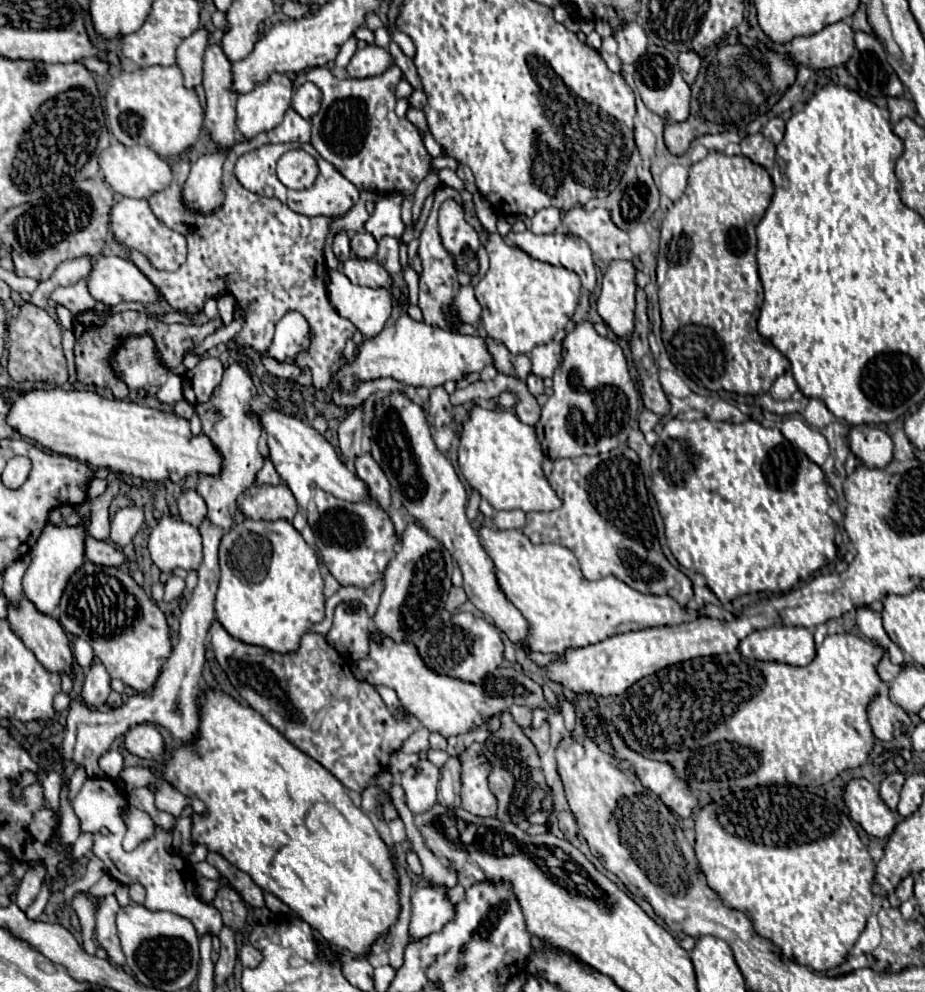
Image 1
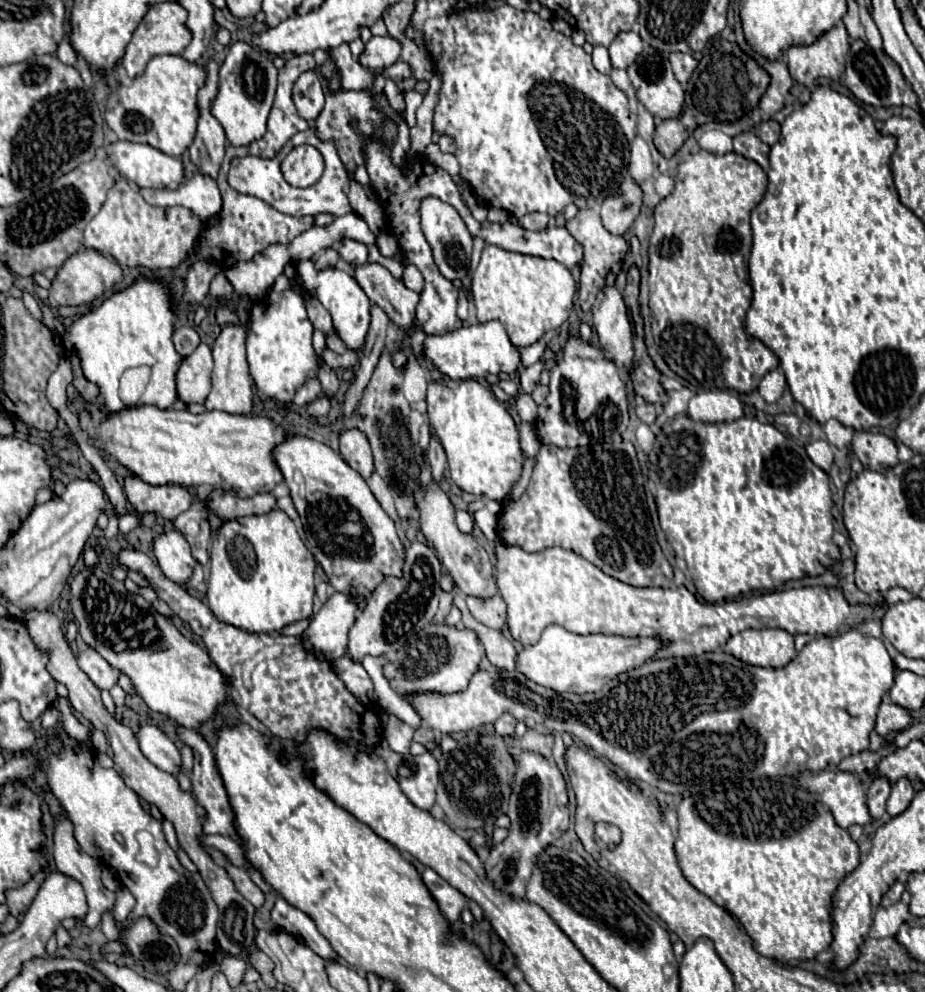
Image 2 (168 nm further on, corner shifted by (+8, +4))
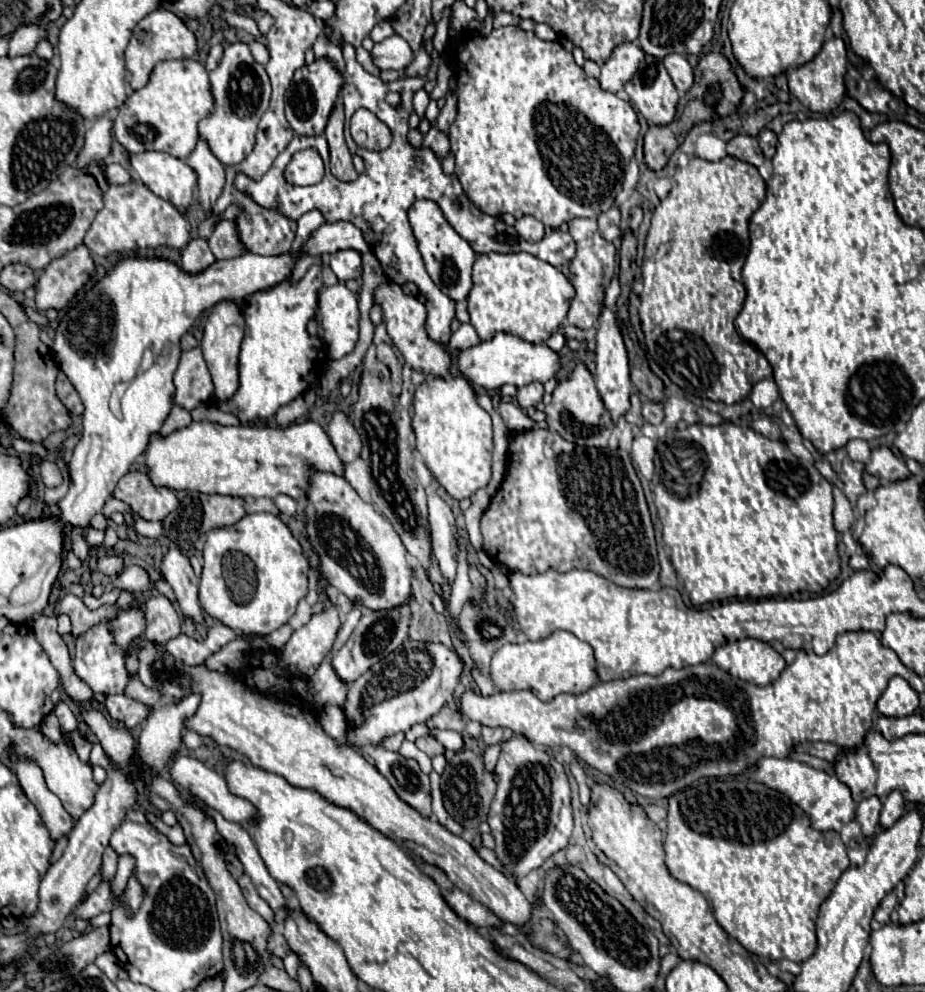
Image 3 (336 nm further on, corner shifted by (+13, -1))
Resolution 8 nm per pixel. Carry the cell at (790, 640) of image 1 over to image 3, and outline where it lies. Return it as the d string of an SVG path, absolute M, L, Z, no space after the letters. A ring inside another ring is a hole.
M755 638L720 645L715 649L712 660L731 676L759 686L777 680L785 668L783 656L771 648L771 644Z

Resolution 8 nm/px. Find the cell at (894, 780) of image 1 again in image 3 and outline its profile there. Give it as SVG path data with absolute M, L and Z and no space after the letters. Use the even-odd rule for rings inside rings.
M877 796L865 798L863 802L857 804L855 820L861 824L865 836L873 836L879 826L879 812L881 812L881 800Z

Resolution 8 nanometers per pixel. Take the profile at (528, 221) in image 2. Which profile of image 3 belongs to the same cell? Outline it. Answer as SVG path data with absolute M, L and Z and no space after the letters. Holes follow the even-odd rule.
M523 216L515 222L515 230L527 240L527 242L539 242L543 238L543 224L533 216Z

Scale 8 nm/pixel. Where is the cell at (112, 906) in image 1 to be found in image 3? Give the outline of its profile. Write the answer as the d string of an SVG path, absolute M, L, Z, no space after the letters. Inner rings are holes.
M107 848L103 854L103 866L101 866L101 876L103 880L113 880L117 874L117 854Z

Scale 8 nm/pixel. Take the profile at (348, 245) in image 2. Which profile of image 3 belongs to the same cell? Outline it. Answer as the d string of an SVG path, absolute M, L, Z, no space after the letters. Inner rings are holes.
M339 250L331 254L331 270L343 282L349 278L359 278L363 272L361 254L355 250Z

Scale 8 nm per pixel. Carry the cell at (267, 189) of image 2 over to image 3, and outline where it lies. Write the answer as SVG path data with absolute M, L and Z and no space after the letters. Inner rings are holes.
M343 44L343 58L345 58L345 66L347 70L344 72L343 84L343 106L345 115L344 137L347 140L347 146L353 154L361 156L365 162L365 174L361 174L355 182L339 182L329 170L329 155L325 144L324 135L318 136L299 136L295 134L293 140L289 142L289 146L275 158L273 166L269 168L269 172L261 178L261 180L253 180L243 172L237 172L235 176L235 188L251 194L251 198L263 206L263 208L271 208L277 210L279 214L291 218L291 220L299 220L305 212L309 210L319 210L327 222L339 222L339 220L347 220L353 222L357 228L361 228L367 244L371 246L373 254L379 258L385 276L391 282L397 284L405 284L405 282L415 282L421 296L425 296L425 304L427 304L427 336L439 344L447 344L451 338L451 320L455 316L455 302L443 294L433 280L429 278L422 256L417 250L417 242L413 236L413 230L409 226L407 220L407 210L409 206L419 200L419 198L429 198L435 200L439 204L439 208L443 210L445 218L449 220L449 224L459 230L459 234L471 244L471 248L477 254L487 254L487 252L529 252L549 264L553 264L555 268L561 268L565 264L569 264L575 256L575 242L567 232L561 230L553 230L549 236L545 236L543 240L531 244L527 240L523 240L513 226L507 226L505 222L501 222L499 218L493 218L489 214L483 214L479 208L475 208L463 194L461 184L457 180L457 176L447 176L441 170L441 162L437 160L437 156L427 150L427 148L411 148L407 142L407 118L413 112L413 94L417 90L423 88L423 78L405 78L405 80L395 80L391 84L383 84L381 78L365 72L361 68L361 64L355 60L355 48L351 44ZM389 90L395 90L401 94L401 104L399 106L391 106L385 100L385 94ZM357 108L367 108L371 110L383 124L389 124L389 130L393 134L393 142L389 144L389 148L375 152L375 150L367 150L355 144L355 140L351 138L349 132L349 120L351 116L357 112ZM303 148L317 148L323 156L325 175L323 182L315 184L315 186L291 186L283 180L283 170L287 166L287 162L291 160L293 152L299 152Z

